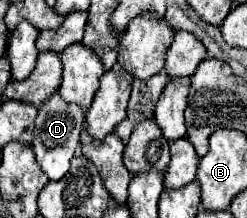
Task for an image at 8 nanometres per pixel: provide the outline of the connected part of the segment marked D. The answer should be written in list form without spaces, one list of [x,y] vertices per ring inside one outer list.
[[[54,92],[38,110],[34,124],[36,126],[34,126],[32,150],[36,154],[36,160],[50,180],[60,180],[68,172],[70,158],[74,156],[76,146],[80,144],[80,134],[84,128],[84,110],[78,104],[64,102],[64,98],[58,92]]]

